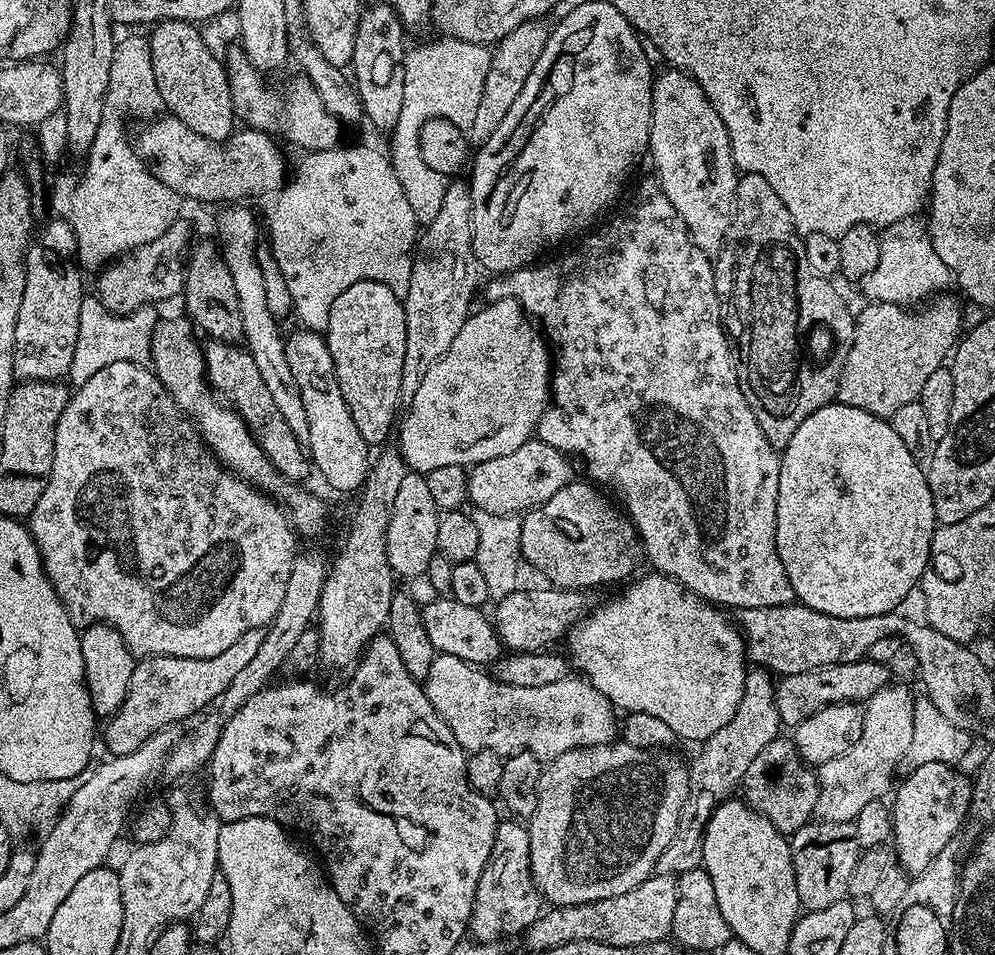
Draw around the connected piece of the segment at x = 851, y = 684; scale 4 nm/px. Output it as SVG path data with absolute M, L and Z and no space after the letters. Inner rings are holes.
M865 658L858 662L842 662L783 677L776 687L776 709L780 715L781 725L795 726L806 722L810 714L818 714L818 710L826 706L863 705L874 694L878 694L878 690L888 687L890 683L888 671L890 671L889 665Z

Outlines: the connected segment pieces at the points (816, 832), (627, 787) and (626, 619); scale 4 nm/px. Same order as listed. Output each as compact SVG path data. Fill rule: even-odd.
M809 822L803 824L798 831L791 833L790 843L794 882L801 909L809 912L826 910L826 906L834 906L834 902L848 896L850 874L854 874L854 866L862 851L856 837L855 823Z
M613 742L599 744L593 748L575 748L543 765L538 782L538 806L527 821L526 827L530 834L532 877L536 882L536 889L549 905L589 904L598 902L602 898L614 898L618 894L626 894L626 890L634 890L634 886L646 882L646 878L656 872L656 863L658 858L662 858L662 850L666 850L670 846L670 842L678 830L682 806L688 797L689 765L686 760L684 764L682 757L675 756L674 753L668 751L672 750L652 751L640 748L636 744Z
M655 570L649 573L641 580L633 579L621 596L610 597L574 625L566 637L567 655L575 671L577 668L576 672L589 680L613 708L625 713L654 714L654 718L666 722L681 741L709 740L734 718L734 710L738 710L738 702L742 702L746 645L741 629L735 623L732 625L717 605L683 588L677 580Z

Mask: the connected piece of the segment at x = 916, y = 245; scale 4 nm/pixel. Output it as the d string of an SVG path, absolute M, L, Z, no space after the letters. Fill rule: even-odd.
M916 218L899 220L883 229L878 266L874 266L872 273L862 281L869 301L916 306L927 301L933 294L943 293L947 289L944 287L953 283L952 271L946 266L946 262L942 262L942 258L938 258L927 227L918 221Z

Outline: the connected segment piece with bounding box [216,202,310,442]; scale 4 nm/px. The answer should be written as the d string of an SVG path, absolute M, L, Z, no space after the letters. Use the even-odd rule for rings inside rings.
M232 202L216 216L216 232L220 235L218 247L226 262L226 270L230 270L230 278L234 278L234 290L238 294L238 310L242 313L243 341L246 343L250 358L258 366L258 375L266 386L266 391L274 398L274 406L290 430L302 442L310 438L310 426L306 422L306 410L302 407L302 394L298 390L298 382L294 382L294 374L290 371L290 362L286 362L285 333L280 333L278 318L270 314L270 305L266 303L266 282L262 276L256 250L261 243L262 224L256 221L254 213L240 202Z

